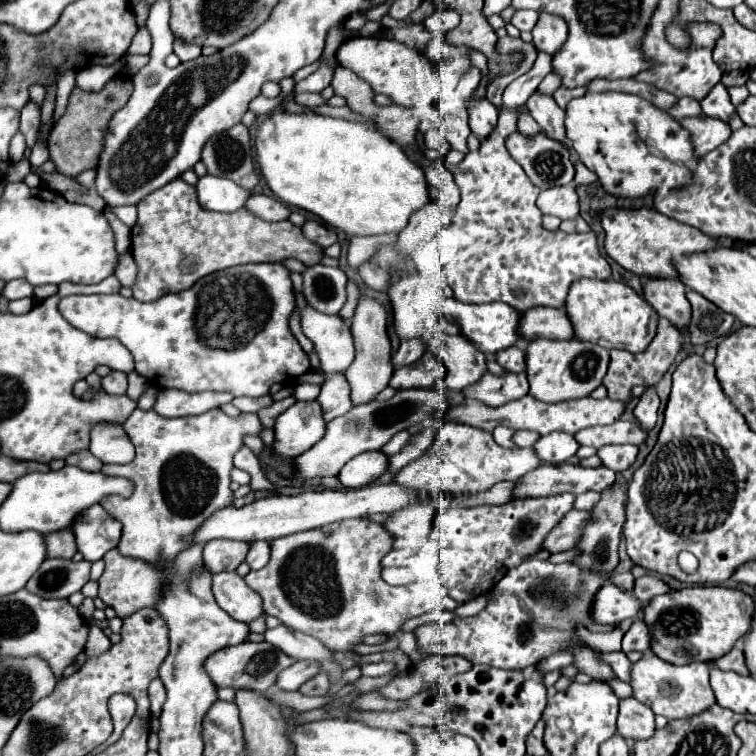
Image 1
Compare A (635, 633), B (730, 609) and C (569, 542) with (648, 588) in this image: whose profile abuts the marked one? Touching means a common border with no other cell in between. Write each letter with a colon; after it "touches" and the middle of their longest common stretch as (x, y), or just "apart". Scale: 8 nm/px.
A: apart
B: touches (658, 595)
C: apart

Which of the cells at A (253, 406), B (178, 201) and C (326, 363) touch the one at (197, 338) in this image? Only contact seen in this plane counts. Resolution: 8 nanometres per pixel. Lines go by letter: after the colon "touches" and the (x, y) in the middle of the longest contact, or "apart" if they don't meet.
A: touches (251, 397)
B: touches (202, 277)
C: touches (294, 297)

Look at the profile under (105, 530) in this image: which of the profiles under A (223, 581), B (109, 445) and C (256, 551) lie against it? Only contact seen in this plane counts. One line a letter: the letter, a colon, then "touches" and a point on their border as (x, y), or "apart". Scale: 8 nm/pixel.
A: apart
B: apart
C: apart

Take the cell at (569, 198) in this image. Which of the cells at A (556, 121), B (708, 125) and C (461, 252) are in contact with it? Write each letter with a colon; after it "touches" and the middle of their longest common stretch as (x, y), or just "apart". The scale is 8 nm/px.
A: apart
B: apart
C: touches (536, 204)

